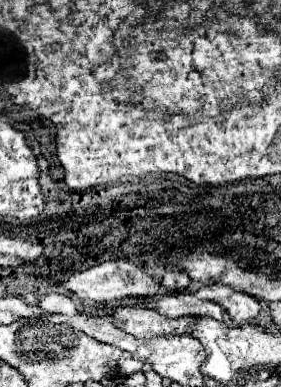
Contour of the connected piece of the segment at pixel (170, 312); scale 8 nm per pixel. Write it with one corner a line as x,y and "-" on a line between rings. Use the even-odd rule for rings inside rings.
178,293
178,295
162,295
154,303
154,311
160,313
166,319
178,319
178,317
198,317
206,315
216,321
224,319
224,309
210,301
200,301
198,297
190,293

